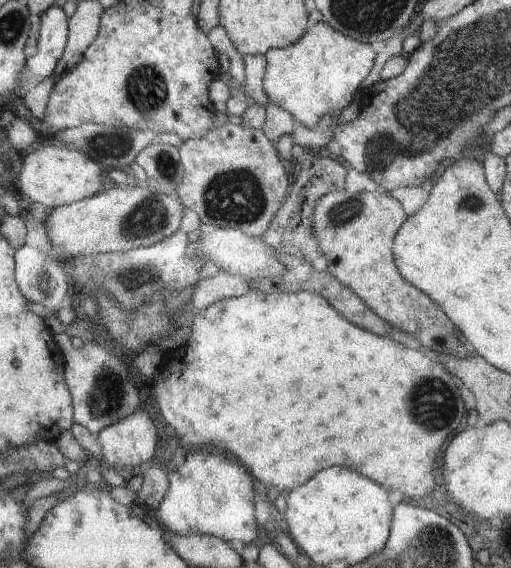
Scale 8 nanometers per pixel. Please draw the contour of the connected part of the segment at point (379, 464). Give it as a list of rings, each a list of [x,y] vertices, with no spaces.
[[[252,289],[246,295],[223,299],[206,309],[194,311],[190,335],[186,343],[180,347],[180,357],[188,363],[166,363],[164,369],[159,369],[151,381],[155,406],[160,410],[159,417],[164,421],[167,433],[175,437],[178,445],[177,454],[182,457],[180,451],[194,449],[194,447],[214,447],[214,449],[226,451],[238,457],[240,461],[244,461],[244,465],[252,473],[256,471],[256,479],[260,479],[268,487],[280,489],[280,493],[284,495],[296,487],[306,485],[320,469],[328,465],[346,465],[348,469],[354,469],[356,473],[362,473],[364,477],[370,477],[372,481],[378,481],[378,485],[386,489],[398,489],[406,497],[422,497],[432,491],[434,459],[442,443],[446,441],[446,437],[452,433],[454,427],[458,427],[465,411],[462,400],[458,396],[458,387],[452,376],[446,373],[442,364],[430,361],[422,351],[408,348],[388,337],[376,337],[364,329],[354,327],[342,315],[334,311],[326,298],[308,290],[268,293]]]

